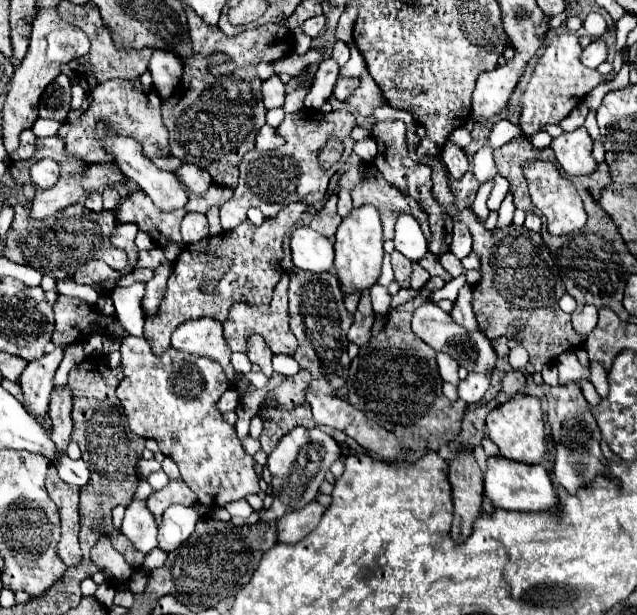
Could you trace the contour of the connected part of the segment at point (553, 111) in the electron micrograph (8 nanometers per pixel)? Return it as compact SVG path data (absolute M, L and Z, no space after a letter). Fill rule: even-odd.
M564 32L556 36L548 46L546 52L538 58L534 74L526 92L522 94L522 112L520 112L520 128L526 136L540 132L546 124L560 124L574 108L582 104L582 98L594 90L598 84L606 79L615 78L616 73L600 74L598 70L590 70L580 62L580 44L578 36Z

